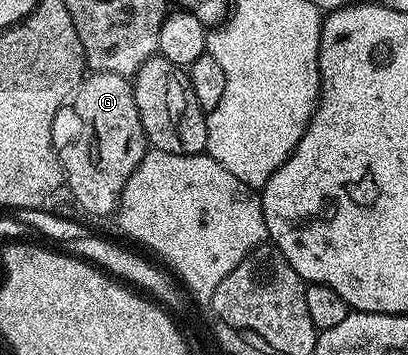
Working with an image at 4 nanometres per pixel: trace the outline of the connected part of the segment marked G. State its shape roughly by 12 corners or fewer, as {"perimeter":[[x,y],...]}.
{"perimeter":[[89,72],[81,135],[62,149],[73,199],[96,217],[150,148],[132,82]]}

